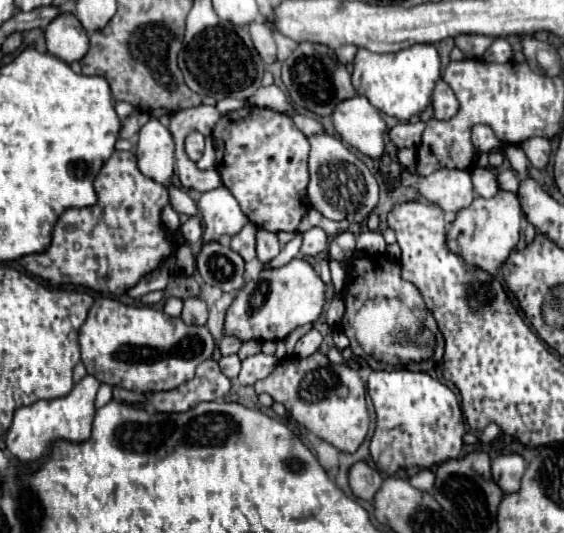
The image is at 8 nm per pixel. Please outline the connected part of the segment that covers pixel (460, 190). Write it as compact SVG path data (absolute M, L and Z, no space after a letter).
M439 169L427 177L403 171L403 183L417 189L429 203L453 213L471 205L475 197L471 177L461 169Z

